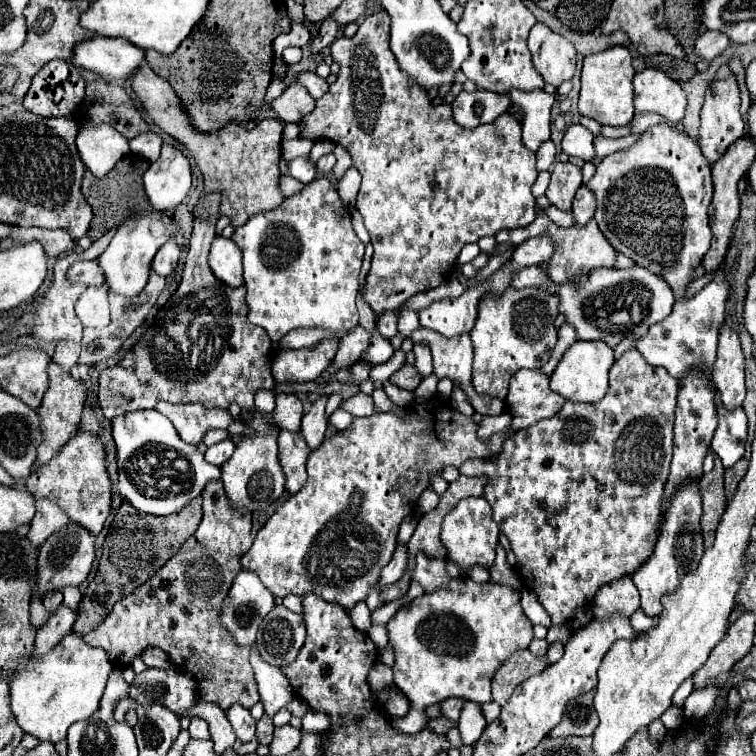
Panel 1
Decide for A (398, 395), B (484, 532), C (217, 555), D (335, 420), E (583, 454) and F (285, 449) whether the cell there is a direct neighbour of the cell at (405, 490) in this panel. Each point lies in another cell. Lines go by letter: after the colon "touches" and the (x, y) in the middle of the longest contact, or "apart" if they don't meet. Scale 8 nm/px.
A: touches (412, 403)
B: apart
C: touches (245, 552)
D: touches (347, 428)
E: touches (471, 459)
F: touches (306, 473)

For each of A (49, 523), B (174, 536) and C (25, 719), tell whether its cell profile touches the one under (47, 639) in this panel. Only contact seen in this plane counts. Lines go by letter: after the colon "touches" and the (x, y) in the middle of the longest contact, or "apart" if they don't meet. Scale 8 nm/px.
A: apart
B: touches (74, 621)
C: touches (53, 647)

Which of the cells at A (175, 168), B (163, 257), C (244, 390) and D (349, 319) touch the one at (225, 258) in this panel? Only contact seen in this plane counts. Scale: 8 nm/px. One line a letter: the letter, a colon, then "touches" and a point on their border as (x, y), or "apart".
A: apart
B: apart
C: touches (213, 272)
D: touches (241, 259)

